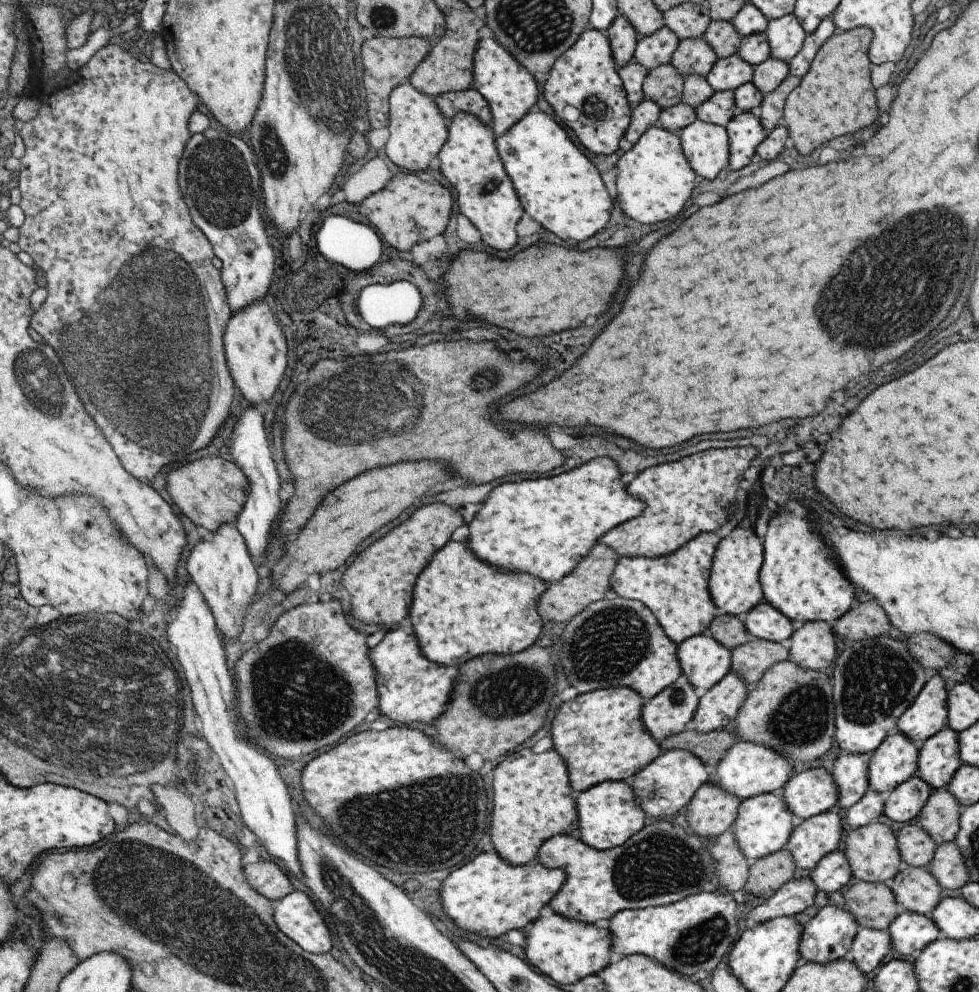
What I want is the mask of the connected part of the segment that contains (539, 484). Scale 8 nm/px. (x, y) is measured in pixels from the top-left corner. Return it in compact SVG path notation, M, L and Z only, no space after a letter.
M595 458L587 464L556 476L540 475L538 479L501 483L491 490L481 510L468 523L469 536L465 541L477 558L485 560L495 568L529 572L547 585L557 582L567 576L577 563L589 554L591 547L597 544L608 530L639 516L644 511L645 503L626 491L626 486L619 481L620 475L620 468L614 460Z

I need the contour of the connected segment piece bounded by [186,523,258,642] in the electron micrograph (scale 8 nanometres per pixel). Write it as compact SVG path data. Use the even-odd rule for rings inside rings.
M225 523L213 532L212 540L201 540L196 544L186 562L190 579L208 603L216 617L217 630L227 642L234 642L241 633L247 606L251 604L258 585L258 574L255 574L255 566L249 560L250 554L245 550L245 545L236 525Z

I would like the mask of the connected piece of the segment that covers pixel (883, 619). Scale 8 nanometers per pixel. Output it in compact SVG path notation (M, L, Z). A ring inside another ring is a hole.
M875 600L859 602L837 620L831 623L832 631L838 640L845 643L873 638L887 634L892 627L882 606Z

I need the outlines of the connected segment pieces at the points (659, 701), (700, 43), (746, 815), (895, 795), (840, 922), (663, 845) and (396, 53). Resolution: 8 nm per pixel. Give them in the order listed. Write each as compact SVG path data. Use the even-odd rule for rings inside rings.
M681 673L673 684L643 705L641 718L644 727L658 742L679 734L690 725L699 699L699 693Z
M699 35L696 37L679 40L669 63L671 63L683 77L692 74L705 77L717 59L718 58L715 56L713 49L709 46L709 43L703 38L702 35Z
M777 789L770 793L761 793L741 800L731 828L745 858L754 862L762 856L783 849L795 822L795 816L788 809L781 790Z
M913 775L884 795L882 814L893 822L910 822L929 798L929 785Z
M839 903L825 905L815 916L803 926L798 951L802 956L801 962L826 963L843 958L849 950L852 938L856 935L859 926L850 912Z
M651 819L649 824L643 825L639 832L630 836L621 846L612 849L593 848L575 833L555 835L541 844L536 858L544 867L561 867L565 871L563 886L547 905L561 916L587 924L593 924L597 920L609 920L623 909L668 905L689 895L696 895L701 892L703 884L707 886L707 882L713 887L716 884L715 861L709 856L703 842L699 842L699 836L663 819Z
M372 37L365 39L361 45L361 62L363 64L363 83L366 92L366 114L370 128L388 126L388 94L409 78L415 67L428 54L433 42L421 37Z

